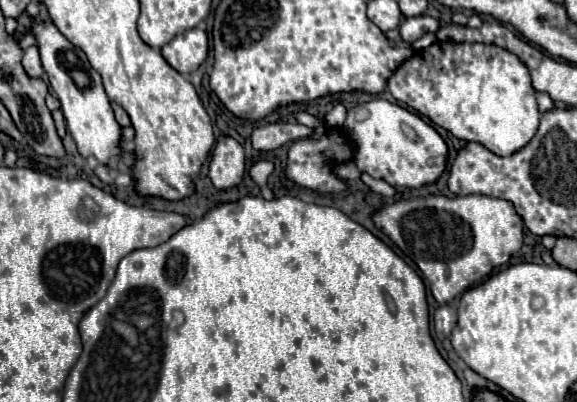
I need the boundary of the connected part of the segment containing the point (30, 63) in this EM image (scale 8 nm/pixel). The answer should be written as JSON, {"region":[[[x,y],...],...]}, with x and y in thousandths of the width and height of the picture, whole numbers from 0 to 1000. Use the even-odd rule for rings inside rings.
{"region":[[[62,114],[45,119],[45,134],[42,134],[38,159],[42,159],[42,174],[49,184],[76,184],[73,159],[69,159],[69,134],[66,134],[66,119]]]}

